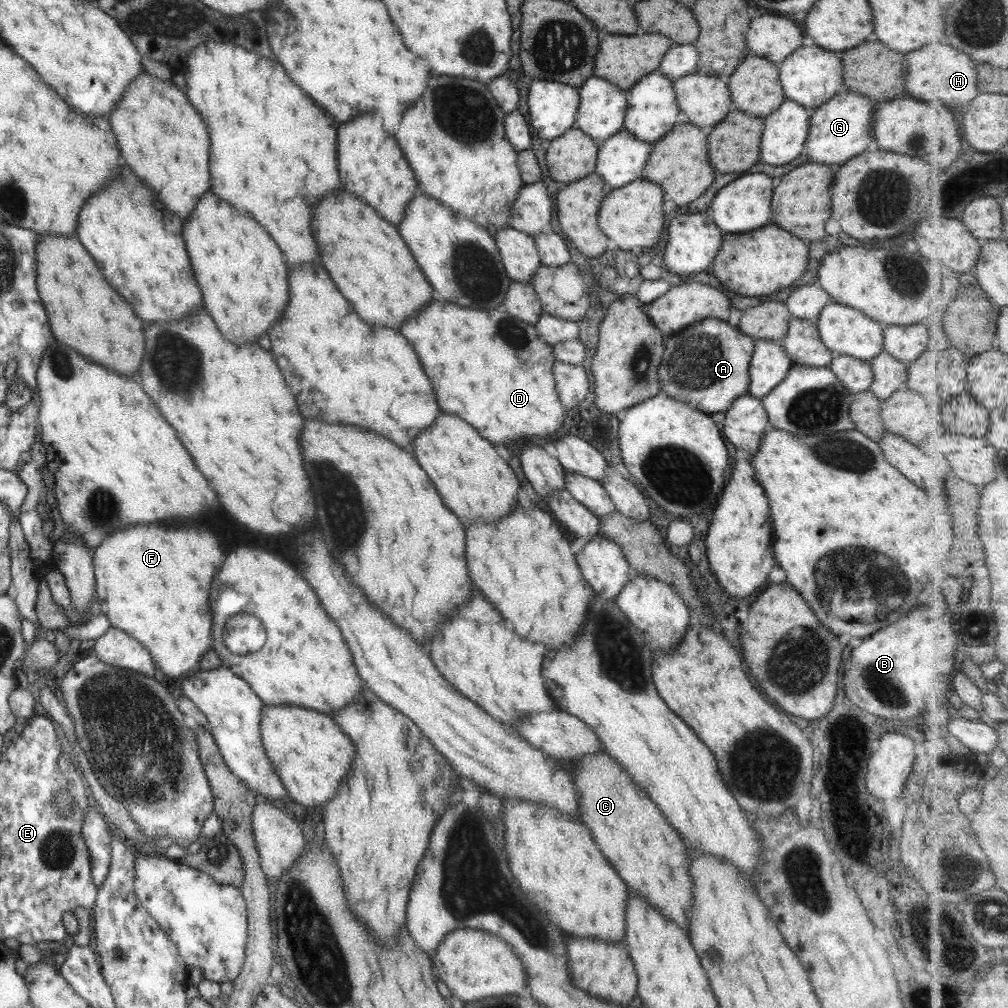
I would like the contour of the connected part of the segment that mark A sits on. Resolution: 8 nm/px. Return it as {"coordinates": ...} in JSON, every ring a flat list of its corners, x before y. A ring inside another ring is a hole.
{"coordinates":[[703,319,665,340,661,366,657,368,661,390,699,412,725,412,733,400,747,394,749,360,754,340,719,319]]}

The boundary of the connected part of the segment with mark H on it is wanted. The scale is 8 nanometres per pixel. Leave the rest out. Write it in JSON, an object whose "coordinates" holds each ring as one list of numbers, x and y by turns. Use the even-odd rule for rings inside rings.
{"coordinates":[[947,44,923,46,915,52,905,54,905,90,911,98,923,102,945,102,945,104,969,104,980,95,979,66,977,62]]}

